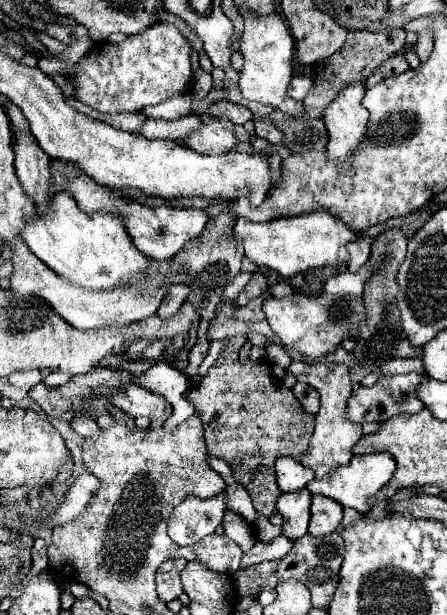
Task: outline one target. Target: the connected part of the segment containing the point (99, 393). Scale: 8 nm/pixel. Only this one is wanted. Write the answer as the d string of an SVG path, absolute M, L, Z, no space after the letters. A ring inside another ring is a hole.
M96 368L90 374L80 374L80 376L72 376L64 386L56 386L50 388L46 384L36 384L30 388L28 396L48 414L47 419L60 433L60 426L68 426L72 428L72 420L76 416L90 416L96 426L98 426L96 418L102 414L110 414L110 410L114 408L110 404L110 394L118 388L122 388L122 384L132 384L136 378L136 374L128 372L128 370L118 370L118 368Z

